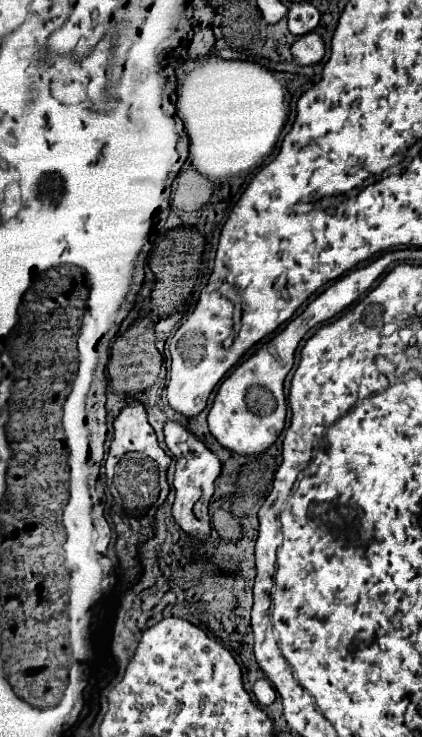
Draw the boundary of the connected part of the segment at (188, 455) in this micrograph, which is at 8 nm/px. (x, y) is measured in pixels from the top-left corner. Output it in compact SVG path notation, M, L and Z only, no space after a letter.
M166 420L164 424L164 438L168 450L176 458L176 474L174 474L174 488L176 488L176 500L172 506L172 516L180 524L184 532L188 532L194 538L206 538L210 534L210 516L208 516L208 502L214 494L214 480L222 472L222 464L218 456L196 436L192 434L184 424Z

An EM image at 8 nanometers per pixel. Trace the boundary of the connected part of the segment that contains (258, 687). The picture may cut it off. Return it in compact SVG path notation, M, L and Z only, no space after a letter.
M258 680L258 682L254 684L252 692L254 692L256 700L258 700L260 704L264 704L264 706L268 706L268 704L272 704L272 702L276 700L276 692L274 692L274 688L272 688L272 684L270 684L268 680Z

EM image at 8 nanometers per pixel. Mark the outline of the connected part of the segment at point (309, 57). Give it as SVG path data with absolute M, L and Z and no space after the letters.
M315 31L299 37L294 46L292 46L292 54L296 58L298 64L302 66L310 66L322 60L324 56L324 41Z

